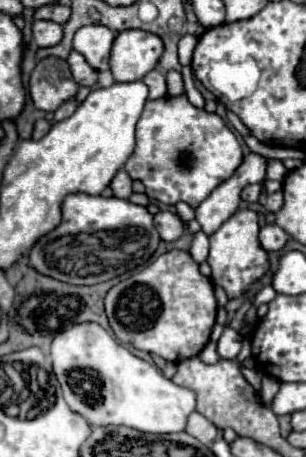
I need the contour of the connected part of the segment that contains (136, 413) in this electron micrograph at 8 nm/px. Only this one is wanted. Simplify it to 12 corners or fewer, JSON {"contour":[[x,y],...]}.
{"contour":[[98,323],[50,351],[64,399],[92,425],[180,433],[196,393]]}

